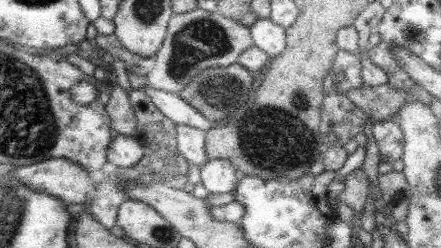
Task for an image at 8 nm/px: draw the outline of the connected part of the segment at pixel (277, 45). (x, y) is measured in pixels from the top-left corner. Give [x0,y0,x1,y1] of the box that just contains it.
[251,18,287,58]

